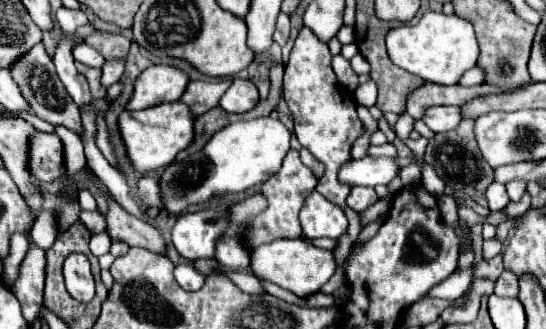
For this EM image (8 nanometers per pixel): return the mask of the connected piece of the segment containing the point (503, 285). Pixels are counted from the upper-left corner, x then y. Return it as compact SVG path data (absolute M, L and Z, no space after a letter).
M505 270L497 282L495 282L495 294L497 296L509 296L509 298L517 298L519 286L517 286L517 276L509 270Z

